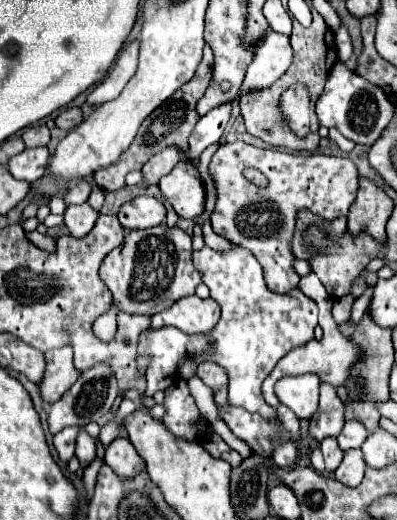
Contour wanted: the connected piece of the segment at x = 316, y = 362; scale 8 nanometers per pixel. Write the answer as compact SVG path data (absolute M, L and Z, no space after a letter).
M309 273L309 275L301 277L299 289L301 289L307 297L311 297L311 299L317 303L317 307L319 307L319 325L323 327L323 339L321 339L321 341L315 341L315 339L313 339L313 341L309 341L305 347L297 347L297 351L289 351L289 355L285 355L285 359L281 359L281 361L277 363L277 367L273 369L273 373L271 373L271 375L265 379L265 383L263 383L263 399L265 399L269 405L277 405L277 403L279 403L279 399L277 399L275 393L273 393L273 385L275 385L281 377L285 377L285 375L301 375L301 373L315 373L321 381L327 381L327 383L331 383L331 385L345 385L347 375L349 375L351 369L359 363L359 357L361 357L359 347L357 347L349 337L345 337L345 335L339 331L335 319L331 317L333 299L327 295L325 287L323 287L321 281L317 279L317 275Z

